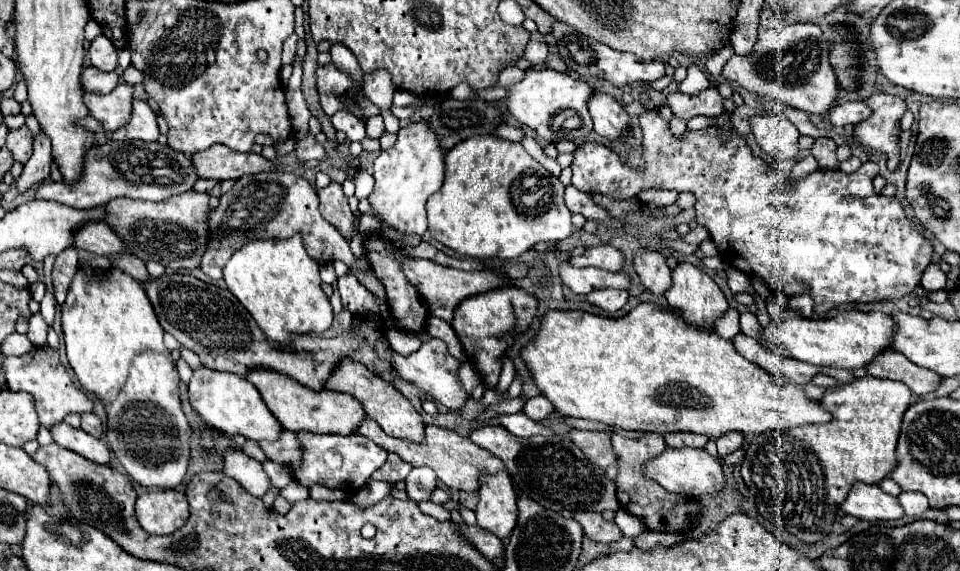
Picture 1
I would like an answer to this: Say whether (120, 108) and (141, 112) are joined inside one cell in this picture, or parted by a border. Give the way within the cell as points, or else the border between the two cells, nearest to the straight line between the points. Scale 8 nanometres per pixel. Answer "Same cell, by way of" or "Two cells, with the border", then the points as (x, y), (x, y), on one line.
Two cells, with the border (108, 134), (115, 132), (116, 130), (118, 130), (118, 128), (121, 128), (122, 126), (125, 126), (126, 122), (129, 121), (133, 98)

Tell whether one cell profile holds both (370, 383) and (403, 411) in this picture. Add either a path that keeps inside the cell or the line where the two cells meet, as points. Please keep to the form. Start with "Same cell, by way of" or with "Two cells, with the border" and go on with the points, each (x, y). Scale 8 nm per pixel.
Same cell, by way of (388, 396)

